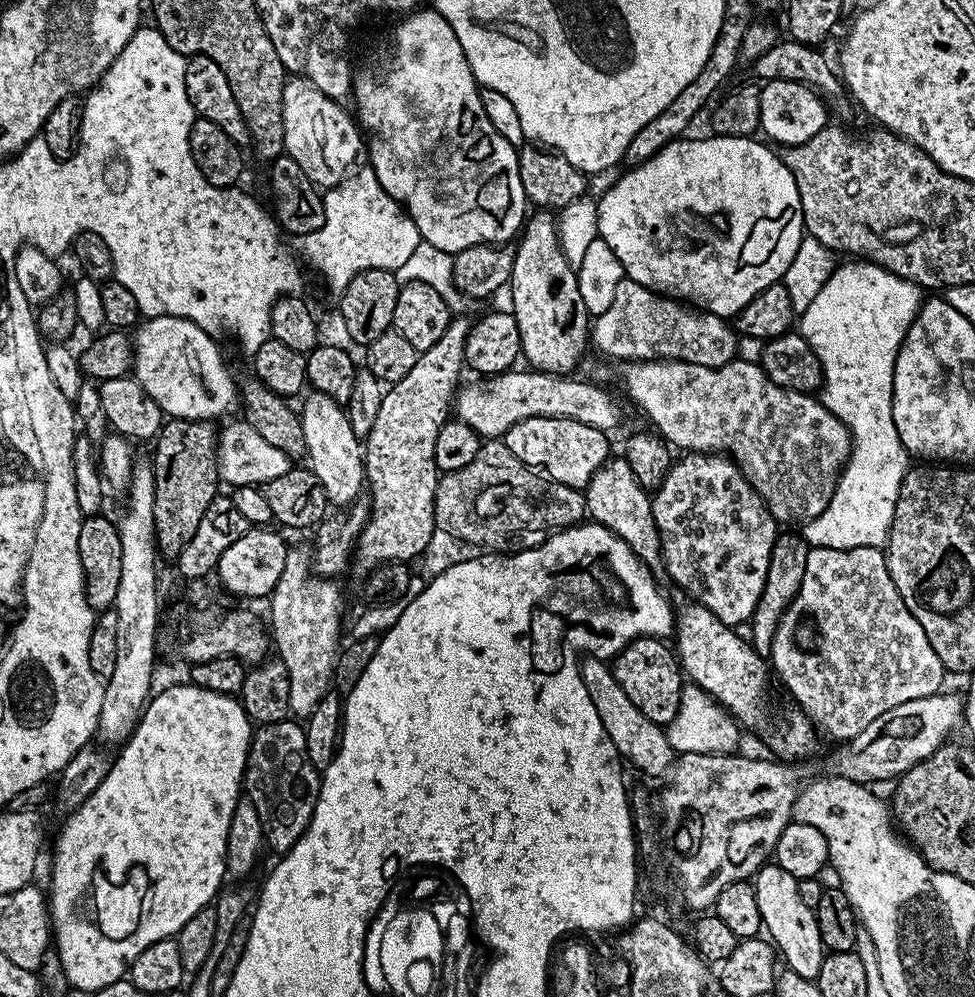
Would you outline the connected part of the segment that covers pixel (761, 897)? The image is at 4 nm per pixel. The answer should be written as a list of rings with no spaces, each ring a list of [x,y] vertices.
[[[768,862],[756,873],[754,883],[758,894],[758,914],[762,914],[762,928],[767,939],[774,945],[783,963],[794,970],[794,974],[807,980],[815,980],[822,970],[826,949],[822,934],[818,934],[814,909],[806,906],[806,902],[802,902],[798,895],[798,880],[794,878],[794,874],[782,870],[780,864]]]

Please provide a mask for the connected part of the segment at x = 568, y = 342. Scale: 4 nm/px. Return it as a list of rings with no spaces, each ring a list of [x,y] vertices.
[[[536,210],[527,217],[522,231],[519,233],[520,245],[515,245],[514,266],[512,267],[512,317],[518,322],[518,334],[522,338],[520,351],[523,359],[529,360],[533,369],[541,372],[566,374],[583,356],[584,347],[590,344],[590,314],[586,310],[586,302],[582,302],[582,294],[578,290],[576,269],[567,260],[566,254],[560,248],[557,232],[557,217],[548,210]]]

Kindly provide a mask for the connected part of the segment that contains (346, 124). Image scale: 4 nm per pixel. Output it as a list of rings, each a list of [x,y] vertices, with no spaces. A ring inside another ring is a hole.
[[[288,78],[284,81],[284,89],[282,90],[284,152],[290,158],[294,158],[294,162],[298,162],[298,166],[302,166],[306,178],[310,178],[312,184],[324,190],[340,184],[344,177],[357,167],[358,161],[356,159],[359,156],[361,159],[362,156],[361,129],[358,127],[357,121],[350,115],[349,109],[347,112],[344,107],[343,103],[331,100],[329,96],[322,94],[322,90],[318,90],[318,86],[314,86],[309,80]]]

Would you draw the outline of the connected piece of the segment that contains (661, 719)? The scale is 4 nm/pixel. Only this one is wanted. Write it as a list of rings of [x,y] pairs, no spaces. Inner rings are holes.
[[[643,636],[630,642],[611,661],[614,678],[618,678],[618,686],[626,690],[626,698],[646,714],[656,724],[667,726],[678,714],[680,692],[685,686],[682,669],[678,657],[671,647],[668,648],[663,639],[654,636]]]

